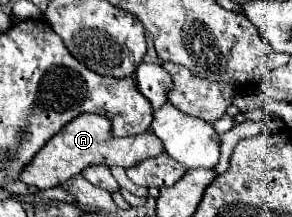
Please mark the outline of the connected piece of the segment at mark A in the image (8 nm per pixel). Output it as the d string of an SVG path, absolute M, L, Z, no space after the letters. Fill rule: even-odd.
M84 113L76 119L72 119L68 125L64 125L56 137L52 137L32 159L32 163L28 163L24 167L24 171L20 173L20 181L30 185L30 187L38 187L42 189L50 189L56 185L66 183L70 177L82 173L84 167L88 165L118 165L118 167L134 167L136 163L148 159L148 157L156 157L164 153L164 147L160 143L160 139L156 139L154 135L150 135L150 131L146 131L144 135L134 135L134 137L112 137L110 135L110 121L100 117L100 115L92 115L92 113Z

